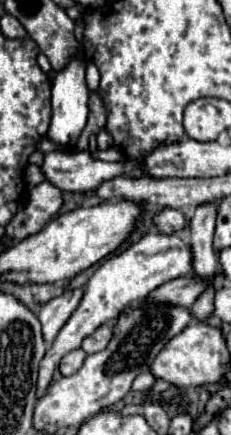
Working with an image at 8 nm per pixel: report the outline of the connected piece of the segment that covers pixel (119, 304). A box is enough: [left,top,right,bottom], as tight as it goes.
[37,231,193,399]

